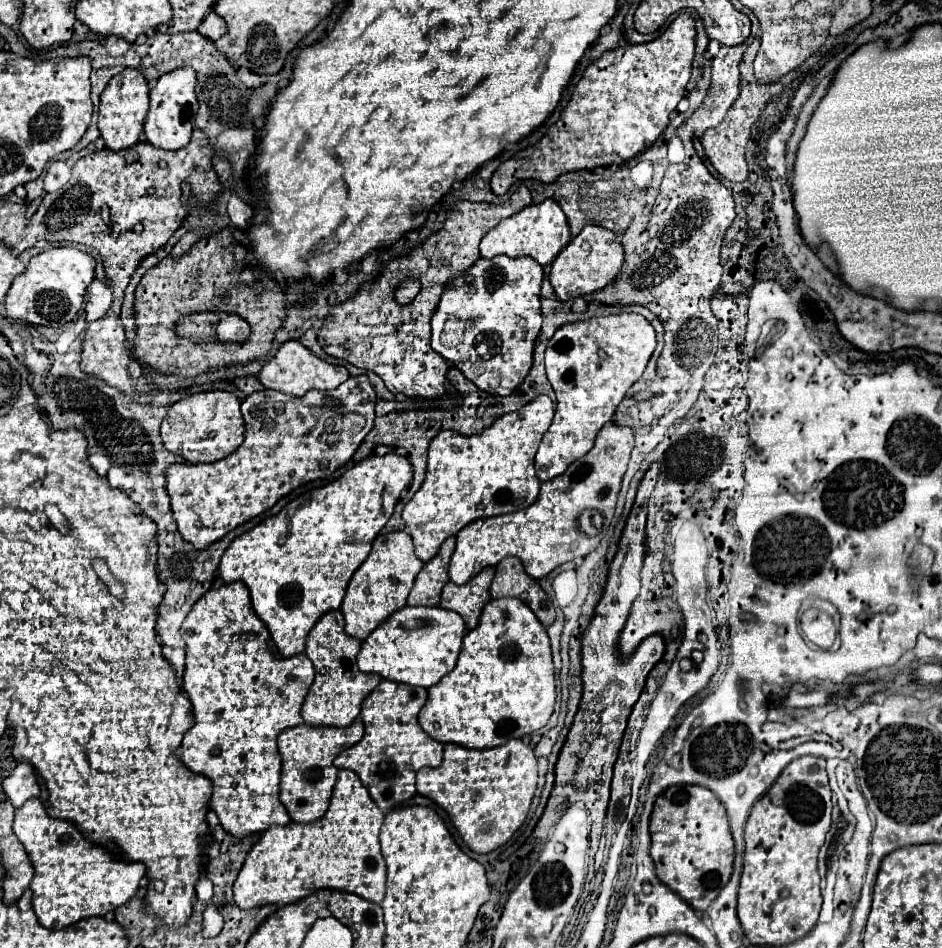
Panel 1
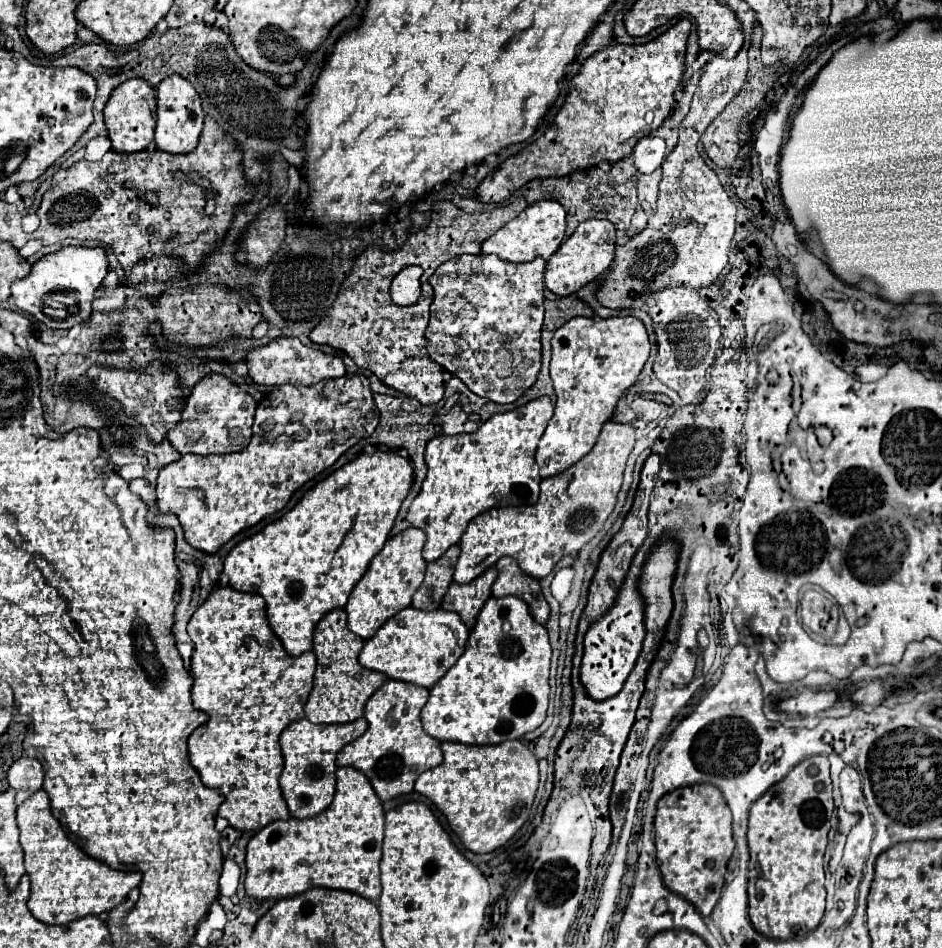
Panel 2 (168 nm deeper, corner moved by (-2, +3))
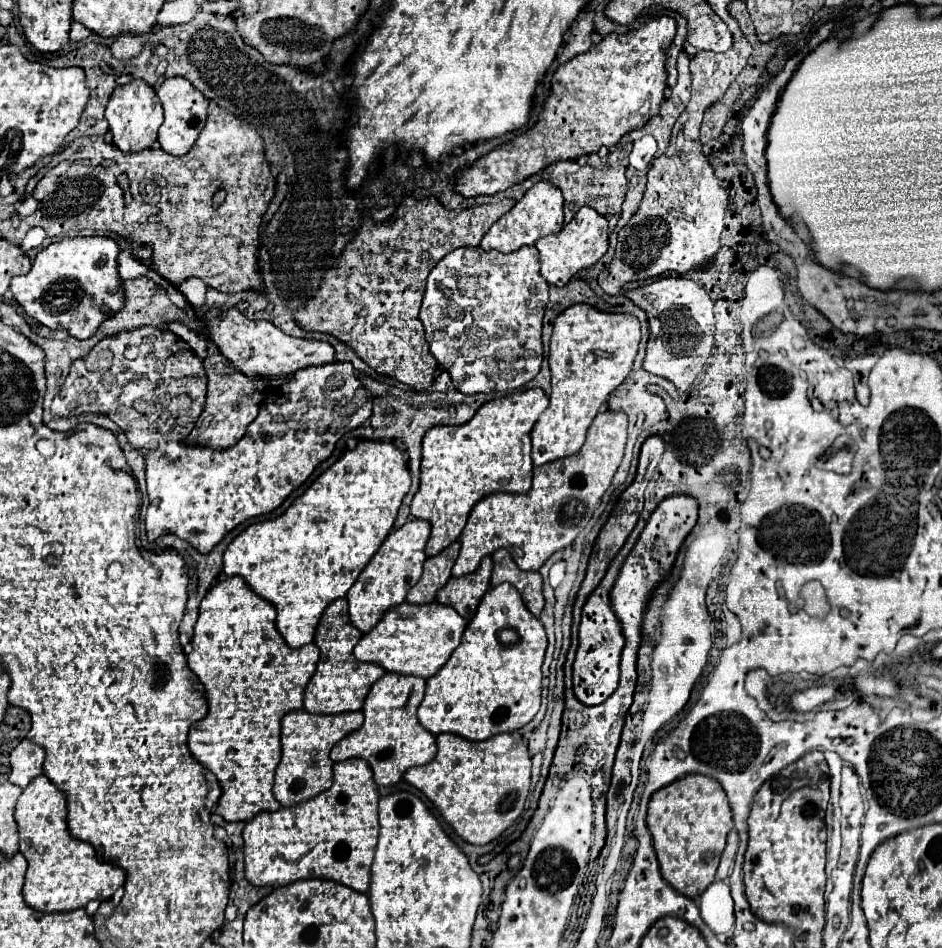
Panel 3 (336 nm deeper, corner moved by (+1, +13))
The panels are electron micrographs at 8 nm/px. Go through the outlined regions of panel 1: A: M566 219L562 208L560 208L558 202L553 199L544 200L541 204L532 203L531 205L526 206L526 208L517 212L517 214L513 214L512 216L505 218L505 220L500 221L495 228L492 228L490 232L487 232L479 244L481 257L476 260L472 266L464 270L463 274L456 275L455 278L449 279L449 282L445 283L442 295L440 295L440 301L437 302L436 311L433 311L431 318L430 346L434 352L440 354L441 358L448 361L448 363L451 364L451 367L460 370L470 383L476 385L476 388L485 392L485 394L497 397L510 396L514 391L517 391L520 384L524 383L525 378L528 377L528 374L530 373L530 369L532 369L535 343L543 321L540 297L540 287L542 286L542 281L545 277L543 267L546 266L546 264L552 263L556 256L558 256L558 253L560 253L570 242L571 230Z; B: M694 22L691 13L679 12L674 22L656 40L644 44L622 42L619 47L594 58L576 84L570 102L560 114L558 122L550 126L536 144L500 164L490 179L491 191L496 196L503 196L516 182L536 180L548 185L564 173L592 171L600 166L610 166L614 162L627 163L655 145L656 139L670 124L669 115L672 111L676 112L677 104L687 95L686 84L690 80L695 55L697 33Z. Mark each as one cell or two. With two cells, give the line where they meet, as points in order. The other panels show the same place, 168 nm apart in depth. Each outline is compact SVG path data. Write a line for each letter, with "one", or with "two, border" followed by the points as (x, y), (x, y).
A: two, border (481, 257), (491, 258), (501, 254), (514, 258), (528, 256), (542, 267)
B: one

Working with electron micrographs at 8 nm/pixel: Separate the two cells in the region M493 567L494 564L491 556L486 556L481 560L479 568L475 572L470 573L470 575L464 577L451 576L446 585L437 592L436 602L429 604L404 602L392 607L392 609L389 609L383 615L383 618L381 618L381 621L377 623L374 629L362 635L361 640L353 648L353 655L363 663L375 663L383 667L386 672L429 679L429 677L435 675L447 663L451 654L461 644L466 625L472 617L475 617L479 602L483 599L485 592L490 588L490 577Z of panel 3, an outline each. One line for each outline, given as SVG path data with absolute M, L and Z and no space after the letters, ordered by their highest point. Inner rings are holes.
M486 556L481 560L479 568L470 575L451 576L446 585L437 592L436 602L452 607L469 622L475 617L479 602L490 588L493 567L491 556Z
M404 602L389 609L374 629L362 635L361 640L353 648L353 655L363 663L375 663L383 667L386 672L429 679L447 663L451 654L459 647L467 624L468 621L458 611L439 602L429 604Z

